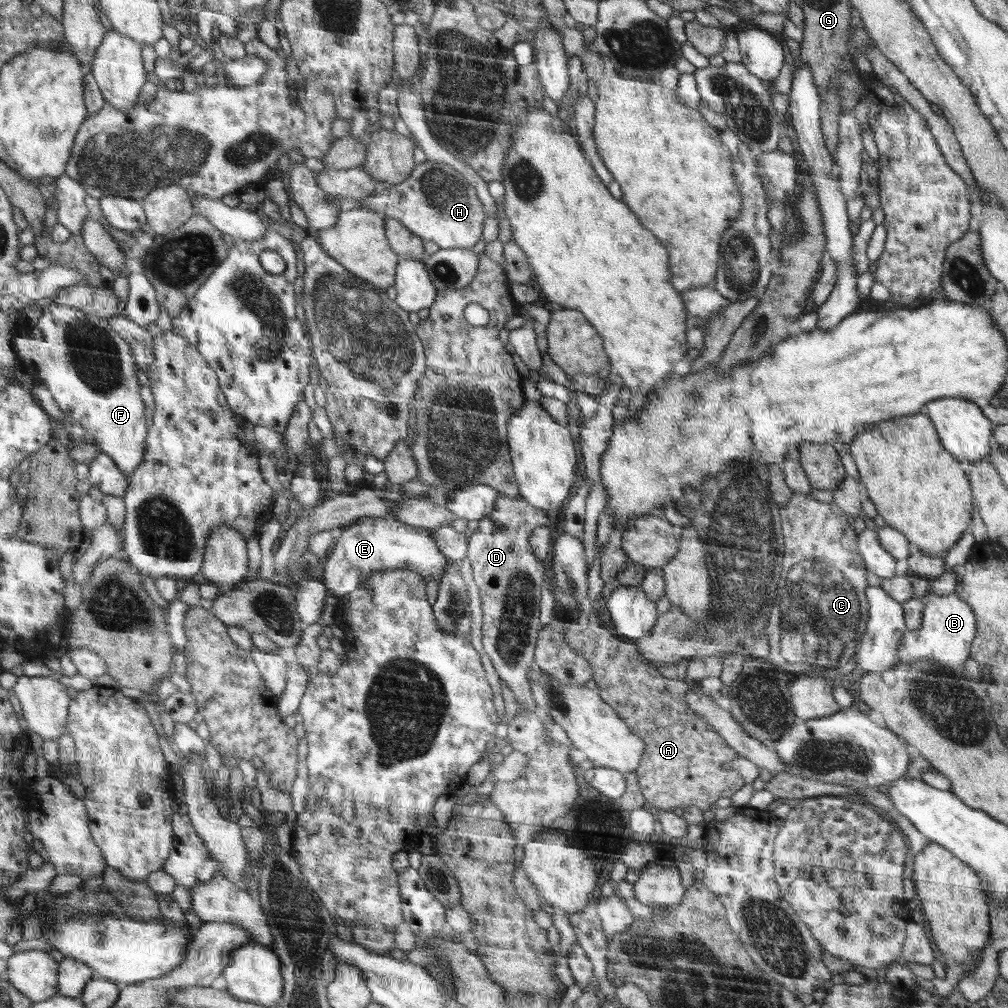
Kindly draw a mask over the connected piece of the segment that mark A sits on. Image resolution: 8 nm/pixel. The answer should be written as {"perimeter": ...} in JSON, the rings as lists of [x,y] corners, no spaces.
{"perimeter":[[[588,606],[583,608],[576,622],[566,622],[566,627],[567,643],[592,667],[592,679],[598,684],[596,692],[645,741],[645,751],[641,754],[640,764],[635,770],[645,800],[662,811],[692,806],[706,811],[719,798],[731,797],[745,785],[744,777],[737,769],[732,768],[732,762],[738,756],[736,749],[730,748],[724,737],[703,718],[696,717],[690,704],[685,701],[685,694],[692,687],[700,688],[697,682],[662,676],[654,665],[649,665],[643,659],[636,644],[626,642],[621,636],[616,636],[603,627],[596,613]]]}

